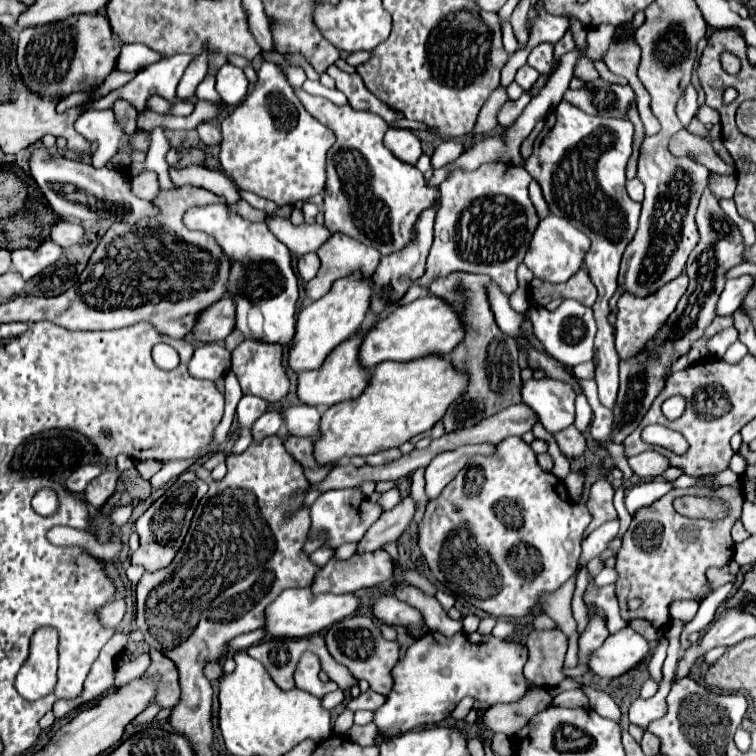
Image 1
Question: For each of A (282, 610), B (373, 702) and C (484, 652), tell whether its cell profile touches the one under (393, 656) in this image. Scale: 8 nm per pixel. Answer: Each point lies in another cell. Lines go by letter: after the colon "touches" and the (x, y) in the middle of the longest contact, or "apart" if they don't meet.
A: touches (338, 621)
B: touches (377, 692)
C: touches (392, 674)

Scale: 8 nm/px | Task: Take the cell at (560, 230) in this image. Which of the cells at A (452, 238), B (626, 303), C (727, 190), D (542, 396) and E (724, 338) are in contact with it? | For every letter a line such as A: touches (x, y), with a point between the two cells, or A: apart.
A: touches (530, 240)
B: apart
C: apart
D: apart
E: apart

